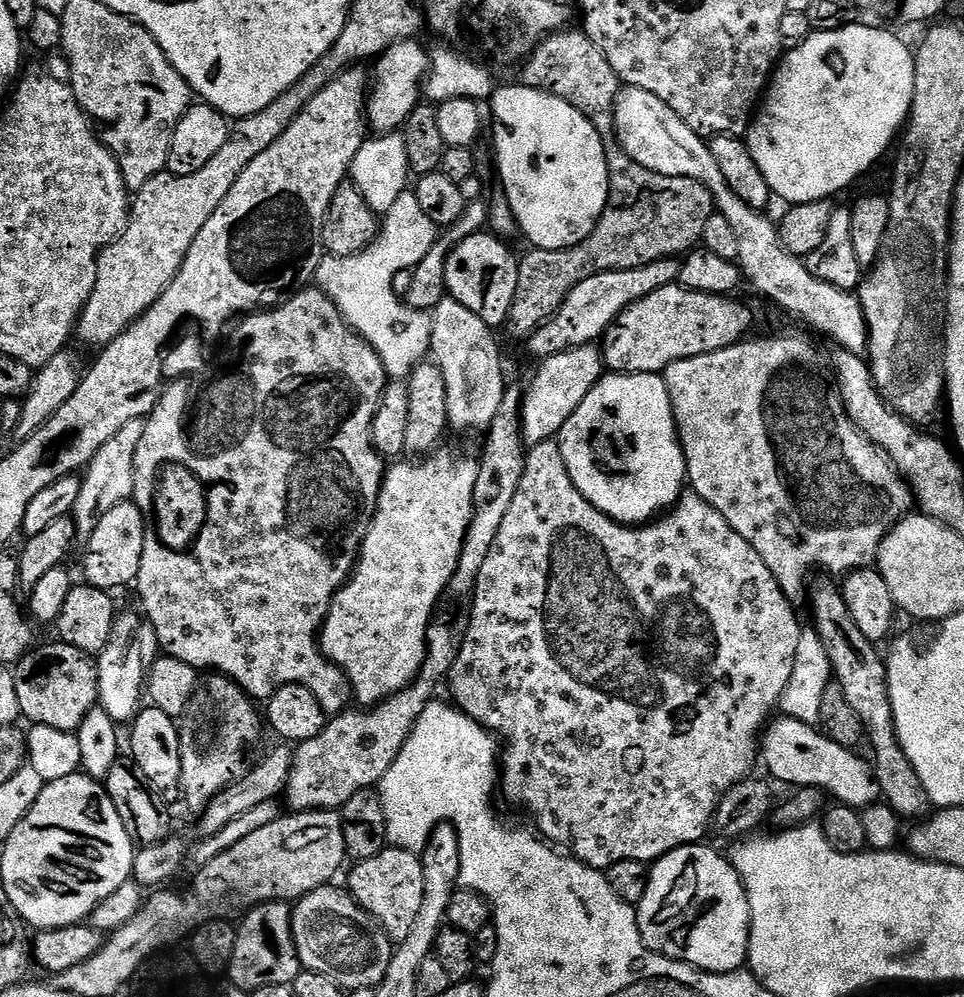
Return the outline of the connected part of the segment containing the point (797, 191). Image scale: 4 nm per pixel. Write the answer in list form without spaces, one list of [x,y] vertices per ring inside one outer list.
[[[862,23],[836,31],[813,31],[796,48],[787,49],[749,127],[746,143],[754,162],[758,162],[758,170],[762,170],[773,193],[788,200],[789,205],[828,200],[835,192],[850,187],[883,158],[888,147],[893,147],[912,111],[916,69],[913,49],[908,49],[894,33],[867,28]]]

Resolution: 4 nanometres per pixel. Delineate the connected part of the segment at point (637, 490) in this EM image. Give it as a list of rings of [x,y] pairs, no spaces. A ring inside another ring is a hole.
[[[605,375],[594,387],[592,387],[590,394],[586,394],[586,398],[582,398],[582,406],[578,406],[578,410],[574,410],[574,414],[570,414],[566,426],[562,426],[562,430],[558,437],[558,443],[562,450],[562,458],[566,462],[566,470],[574,482],[574,486],[578,486],[580,493],[584,495],[595,508],[602,510],[602,514],[606,514],[611,520],[618,521],[619,524],[639,526],[641,524],[649,523],[653,518],[659,517],[661,514],[669,511],[685,491],[688,464],[684,460],[684,447],[680,444],[680,433],[676,430],[676,419],[672,413],[670,394],[668,393],[668,387],[666,386],[663,375]]]

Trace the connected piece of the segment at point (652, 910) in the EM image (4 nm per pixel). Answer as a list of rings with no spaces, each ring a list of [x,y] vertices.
[[[701,842],[675,848],[673,852],[667,852],[663,858],[651,865],[646,894],[642,898],[642,902],[635,905],[636,921],[644,939],[644,945],[659,956],[669,956],[672,960],[681,960],[682,963],[689,964],[691,968],[699,968],[701,972],[738,972],[748,963],[748,939],[752,933],[752,907],[748,901],[748,890],[744,887],[744,881],[737,874],[731,859],[727,855],[719,856],[714,849],[707,848],[706,845],[707,843]]]

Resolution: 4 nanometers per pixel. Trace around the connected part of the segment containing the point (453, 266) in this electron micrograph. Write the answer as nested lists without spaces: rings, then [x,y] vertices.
[[[481,230],[457,244],[446,262],[447,295],[462,302],[466,310],[474,310],[474,314],[493,330],[508,324],[514,290],[518,290],[520,261],[517,253],[512,253],[504,244],[507,243],[501,237]]]

